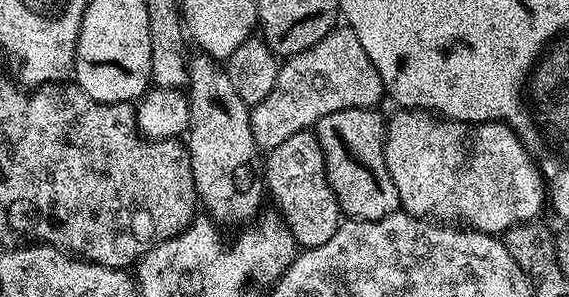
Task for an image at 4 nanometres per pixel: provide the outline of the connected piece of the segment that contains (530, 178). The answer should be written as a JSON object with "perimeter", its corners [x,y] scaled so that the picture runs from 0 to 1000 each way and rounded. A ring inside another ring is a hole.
{"perimeter":[[[701,370],[696,380],[689,404],[685,394],[678,407],[673,515],[691,626],[698,626],[707,710],[764,747],[805,747],[833,778],[865,788],[882,788],[910,754],[949,737],[947,710],[965,673],[958,609],[940,542],[928,529],[912,455],[896,424],[875,411],[812,418],[742,370]]]}

